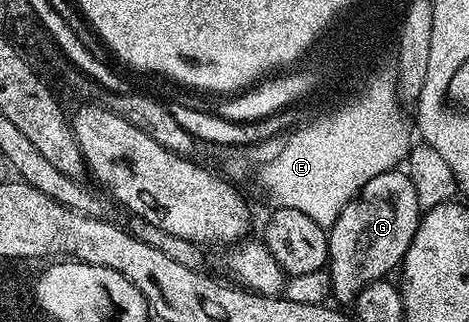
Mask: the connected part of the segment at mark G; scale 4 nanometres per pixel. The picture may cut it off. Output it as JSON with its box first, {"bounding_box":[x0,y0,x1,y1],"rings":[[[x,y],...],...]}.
{"bounding_box":[328,169,420,303],"rings":[[[390,169],[376,175],[376,179],[368,179],[328,229],[328,272],[333,300],[352,303],[365,285],[383,280],[393,269],[395,272],[410,250],[419,220],[420,206],[409,172]]]}

